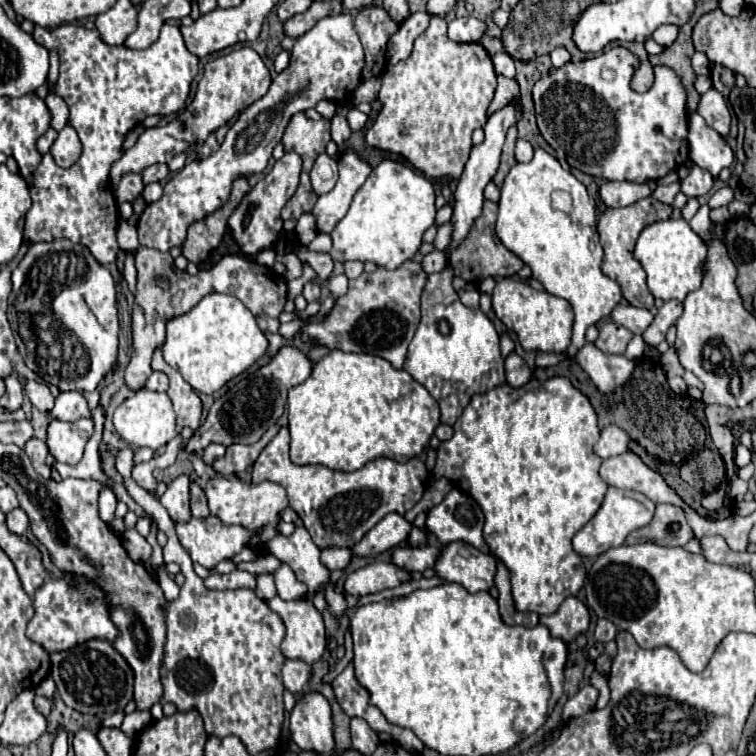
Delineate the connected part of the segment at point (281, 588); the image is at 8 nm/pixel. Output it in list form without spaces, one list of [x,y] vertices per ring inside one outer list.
[[[281,565],[281,569],[275,573],[275,585],[277,585],[277,595],[281,599],[299,599],[309,595],[305,583],[297,581],[289,565]]]

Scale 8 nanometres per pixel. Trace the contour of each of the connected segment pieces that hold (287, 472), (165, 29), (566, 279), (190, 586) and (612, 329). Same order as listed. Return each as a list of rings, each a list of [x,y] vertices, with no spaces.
[[[281,427],[253,465],[251,481],[261,483],[265,479],[285,487],[289,507],[303,519],[317,547],[353,547],[387,513],[407,513],[427,489],[429,471],[419,457],[407,463],[381,457],[353,473],[333,471],[323,465],[295,465],[289,459],[289,431]]]
[[[165,23],[161,27],[159,39],[143,50],[134,50],[124,45],[105,45],[97,29],[89,31],[81,25],[61,25],[55,29],[35,27],[33,39],[45,49],[53,49],[59,55],[59,77],[55,85],[49,85],[49,93],[59,95],[69,107],[69,125],[77,131],[83,153],[75,165],[67,169],[56,165],[52,155],[43,155],[39,167],[33,171],[29,179],[33,207],[25,215],[25,241],[55,241],[55,239],[69,239],[73,243],[85,245],[93,257],[101,263],[113,263],[119,251],[117,245],[117,199],[111,191],[109,183],[109,169],[111,165],[123,155],[123,141],[127,133],[137,127],[147,115],[171,115],[177,113],[191,89],[191,81],[197,75],[199,59],[187,51],[179,27]]]
[[[535,149],[535,157],[529,163],[517,163],[505,177],[495,229],[497,237],[511,253],[515,253],[525,265],[529,265],[533,279],[537,279],[547,293],[563,297],[573,305],[575,325],[573,339],[567,349],[569,355],[575,355],[585,345],[587,327],[609,317],[615,305],[621,301],[621,287],[601,271],[603,249],[599,245],[597,220],[596,205],[587,195],[587,189],[571,175],[571,171],[565,171],[559,161],[543,149]]]
[[[131,447],[117,452],[116,469],[123,476],[125,488],[129,495],[137,499],[137,503],[145,509],[149,517],[153,517],[159,529],[169,537],[167,545],[163,547],[165,563],[177,563],[181,573],[185,575],[185,583],[181,587],[179,597],[169,603],[167,607],[167,645],[165,645],[165,659],[161,669],[163,681],[163,699],[177,705],[179,711],[197,709],[205,721],[205,731],[215,737],[235,735],[239,737],[251,755],[257,755],[265,749],[277,747],[281,739],[281,725],[283,725],[283,681],[281,681],[281,667],[283,667],[283,653],[279,649],[285,637],[285,625],[277,613],[273,613],[265,601],[261,601],[255,591],[251,589],[235,589],[235,591],[211,591],[203,585],[203,579],[197,577],[193,571],[193,561],[189,553],[181,547],[177,533],[173,529],[173,519],[165,511],[165,507],[158,499],[151,497],[132,478],[133,450]]]
[[[605,321],[599,325],[599,339],[595,341],[595,347],[599,347],[603,353],[623,355],[631,337],[633,331],[629,331],[627,327],[617,325],[613,321]]]

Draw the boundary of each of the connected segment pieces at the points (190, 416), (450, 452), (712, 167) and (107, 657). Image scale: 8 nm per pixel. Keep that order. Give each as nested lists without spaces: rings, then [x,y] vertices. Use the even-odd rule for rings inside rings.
[[[161,349],[155,351],[151,367],[167,373],[167,377],[169,377],[171,385],[167,389],[167,395],[173,401],[173,407],[175,407],[175,413],[177,413],[177,425],[197,429],[201,425],[201,399],[199,399],[197,391],[181,377],[181,373],[177,369],[173,369],[171,365],[167,365],[163,361]]]
[[[551,377],[547,381],[539,381],[539,379],[531,379],[529,383],[521,385],[521,387],[511,387],[507,383],[499,385],[497,389],[491,389],[489,393],[477,395],[473,397],[473,401],[469,401],[469,405],[465,407],[465,413],[457,419],[457,423],[453,425],[453,437],[449,441],[443,441],[437,449],[437,467],[441,467],[441,475],[447,477],[451,481],[451,485],[463,493],[469,493],[479,507],[483,509],[485,515],[485,527],[483,527],[483,537],[491,549],[491,553],[505,563],[505,567],[511,573],[511,585],[513,585],[513,599],[515,599],[515,609],[517,611],[535,611],[539,615],[549,615],[555,613],[557,607],[569,597],[569,595],[577,595],[579,589],[583,587],[585,581],[585,567],[581,563],[581,557],[573,551],[571,547],[571,539],[573,535],[597,513],[605,493],[607,493],[607,483],[599,477],[599,467],[601,467],[601,459],[593,453],[593,445],[599,441],[599,427],[597,427],[597,415],[593,405],[589,403],[589,399],[571,385],[571,381],[567,377]]]
[[[699,113],[689,115],[689,159],[701,169],[711,171],[713,177],[719,175],[721,169],[731,167],[733,151],[727,141],[711,129]]]
[[[91,639],[73,649],[53,653],[51,677],[63,703],[79,713],[105,717],[115,711],[123,711],[127,701],[133,699],[133,671],[105,639]]]

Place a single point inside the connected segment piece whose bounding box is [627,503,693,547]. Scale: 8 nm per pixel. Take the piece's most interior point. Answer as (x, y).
(669, 527)

